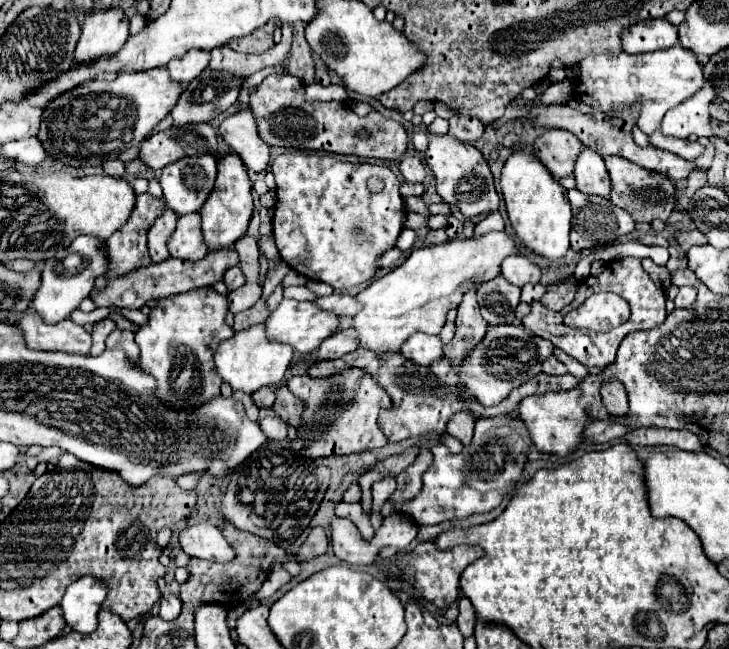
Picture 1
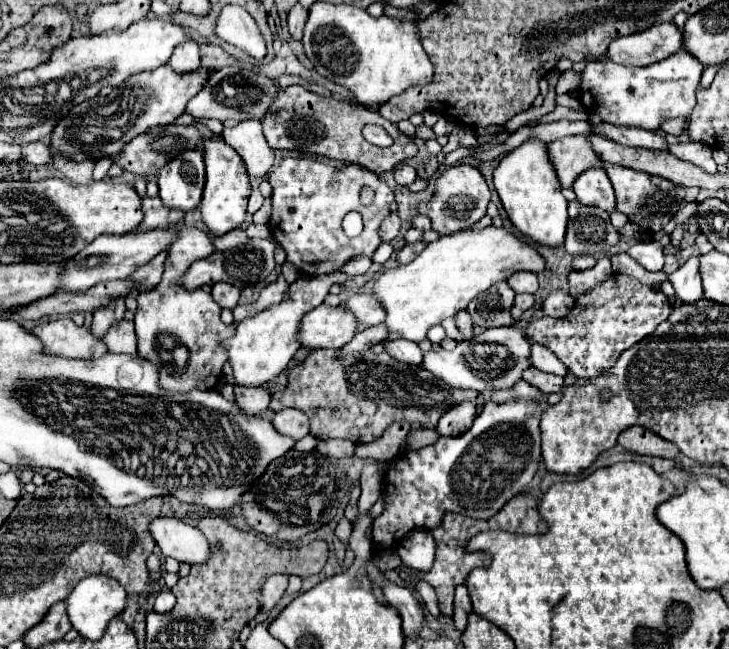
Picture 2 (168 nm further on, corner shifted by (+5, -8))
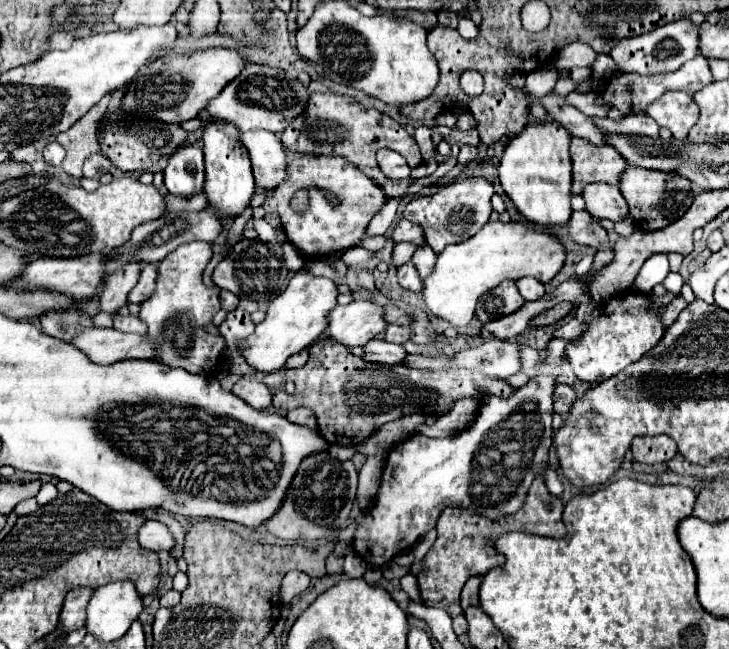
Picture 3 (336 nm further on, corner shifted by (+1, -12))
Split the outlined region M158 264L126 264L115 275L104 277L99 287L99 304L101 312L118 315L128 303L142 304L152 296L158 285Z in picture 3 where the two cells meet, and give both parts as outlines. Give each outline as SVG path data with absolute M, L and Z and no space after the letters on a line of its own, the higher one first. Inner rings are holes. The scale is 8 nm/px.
M144 263L126 264L126 267L115 272L115 275L104 277L97 295L101 312L112 314L114 317L121 308L127 306L129 292L137 285L143 265Z
M144 263L143 269L140 269L137 285L129 292L128 303L142 304L152 296L158 285L158 277L158 264Z

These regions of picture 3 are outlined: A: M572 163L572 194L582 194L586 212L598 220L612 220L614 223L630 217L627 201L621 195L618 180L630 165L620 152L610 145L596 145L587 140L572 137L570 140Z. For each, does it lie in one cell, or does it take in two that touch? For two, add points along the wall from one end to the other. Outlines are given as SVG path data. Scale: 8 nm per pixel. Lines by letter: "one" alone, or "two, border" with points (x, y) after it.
A: two, border (617, 185), (603, 181), (593, 181), (582, 190), (582, 193)

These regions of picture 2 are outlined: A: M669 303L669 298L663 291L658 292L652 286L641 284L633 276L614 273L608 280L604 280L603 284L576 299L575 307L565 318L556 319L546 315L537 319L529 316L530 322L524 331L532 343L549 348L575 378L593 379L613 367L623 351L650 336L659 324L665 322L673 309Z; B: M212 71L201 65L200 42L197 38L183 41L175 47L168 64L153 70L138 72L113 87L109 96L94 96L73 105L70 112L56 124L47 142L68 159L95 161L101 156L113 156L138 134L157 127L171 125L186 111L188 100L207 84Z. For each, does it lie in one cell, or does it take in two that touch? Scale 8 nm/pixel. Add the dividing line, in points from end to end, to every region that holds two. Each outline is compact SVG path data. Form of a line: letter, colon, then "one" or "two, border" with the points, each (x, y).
A: one
B: two, border (169, 63), (175, 71), (180, 73), (201, 67)

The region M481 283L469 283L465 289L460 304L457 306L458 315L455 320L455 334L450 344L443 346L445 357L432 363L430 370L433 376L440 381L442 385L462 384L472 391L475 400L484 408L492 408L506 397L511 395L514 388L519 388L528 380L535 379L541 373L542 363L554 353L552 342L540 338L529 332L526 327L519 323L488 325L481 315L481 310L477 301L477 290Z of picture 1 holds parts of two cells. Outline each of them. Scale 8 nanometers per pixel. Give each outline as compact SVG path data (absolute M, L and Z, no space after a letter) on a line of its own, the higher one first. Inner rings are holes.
M481 283L467 285L462 300L457 306L454 338L450 344L443 346L445 357L455 370L462 365L463 360L483 340L488 331L488 322L481 315L477 301L477 290L480 285Z
M519 323L489 325L483 340L472 349L458 369L453 369L446 357L429 367L440 384L468 387L475 400L489 409L504 401L514 388L535 379L541 373L542 363L554 353L554 349L552 342L535 336Z

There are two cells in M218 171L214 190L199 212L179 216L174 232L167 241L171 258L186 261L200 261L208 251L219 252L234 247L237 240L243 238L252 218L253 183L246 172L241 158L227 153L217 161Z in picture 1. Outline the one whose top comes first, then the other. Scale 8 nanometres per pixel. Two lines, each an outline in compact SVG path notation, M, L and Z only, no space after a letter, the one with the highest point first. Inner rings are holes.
M230 152L218 159L217 163L218 171L214 190L199 210L201 232L210 252L219 252L224 248L234 247L236 241L246 235L253 210L251 194L253 183L248 177L247 168L241 158Z
M199 212L178 217L175 230L168 238L167 248L171 258L186 261L200 261L208 254Z

